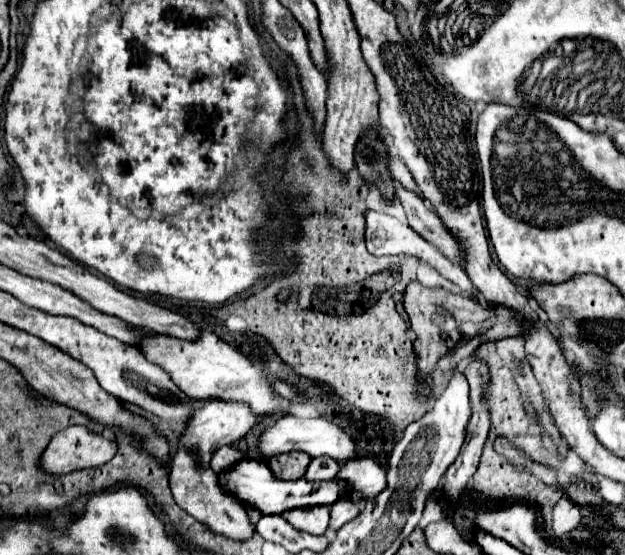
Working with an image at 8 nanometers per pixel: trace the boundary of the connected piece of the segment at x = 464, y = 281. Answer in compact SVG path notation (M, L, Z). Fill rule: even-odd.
M372 209L366 211L366 247L372 255L410 255L410 257L418 257L418 259L426 261L430 267L434 267L444 279L448 279L452 285L456 285L462 293L474 293L476 291L476 287L472 285L468 273L460 265L446 259L434 245L424 241L416 231L412 231L408 225L400 223L390 213L372 211Z

